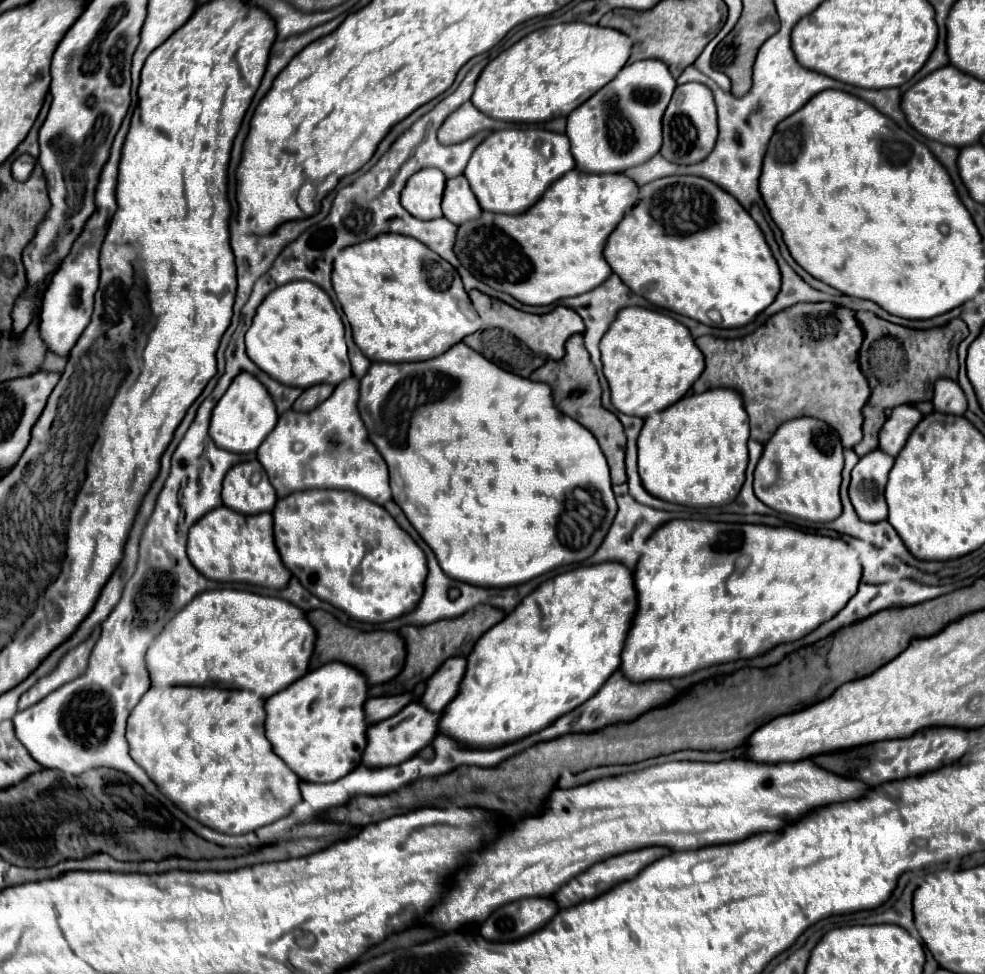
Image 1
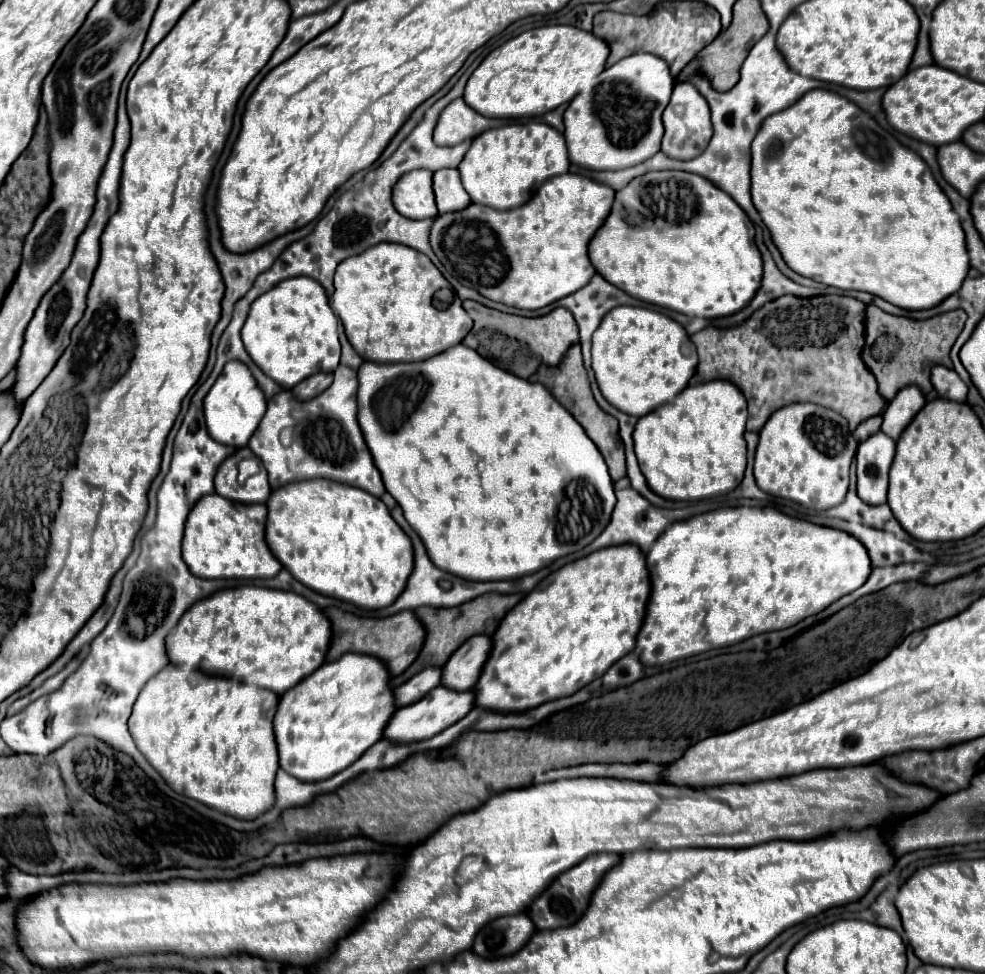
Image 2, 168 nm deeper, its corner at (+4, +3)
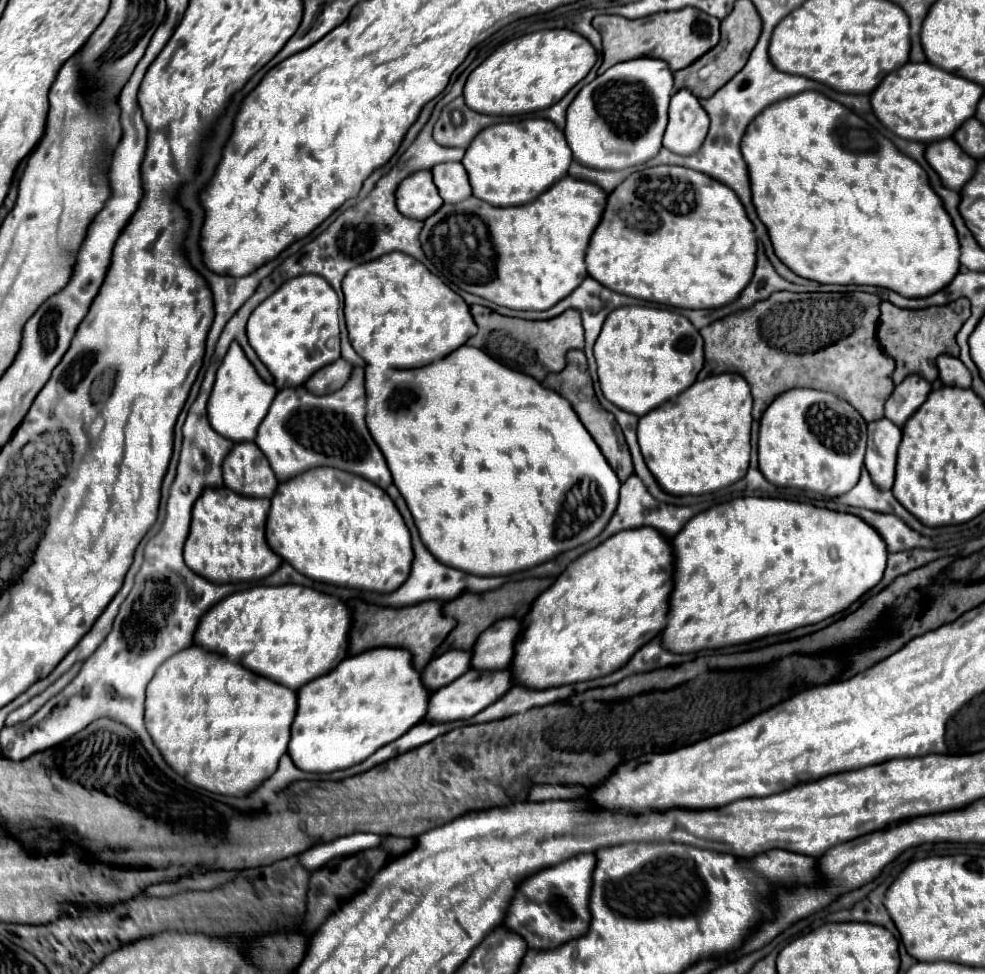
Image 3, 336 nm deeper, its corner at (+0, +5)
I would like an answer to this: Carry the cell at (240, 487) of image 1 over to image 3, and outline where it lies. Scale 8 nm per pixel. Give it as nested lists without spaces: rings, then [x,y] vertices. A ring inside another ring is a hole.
[[[236,443],[222,463],[224,485],[246,497],[272,497],[278,481],[256,443]]]

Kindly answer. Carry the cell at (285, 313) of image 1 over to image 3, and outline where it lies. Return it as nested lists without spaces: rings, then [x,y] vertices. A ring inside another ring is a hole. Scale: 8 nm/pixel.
[[[300,275],[286,281],[254,309],[248,319],[248,341],[272,373],[278,389],[304,385],[314,371],[340,357],[338,309],[340,299],[336,291],[318,275]]]

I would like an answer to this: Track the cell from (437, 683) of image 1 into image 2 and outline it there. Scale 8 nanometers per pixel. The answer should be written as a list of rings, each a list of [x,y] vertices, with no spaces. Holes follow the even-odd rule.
[[[484,635],[470,637],[462,647],[458,647],[448,663],[442,667],[440,685],[454,691],[468,691],[476,685],[482,665],[490,651],[490,639]]]

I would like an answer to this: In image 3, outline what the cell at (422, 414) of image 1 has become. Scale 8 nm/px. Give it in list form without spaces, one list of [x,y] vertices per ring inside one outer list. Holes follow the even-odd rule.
[[[462,345],[448,357],[418,369],[384,369],[384,367],[366,365],[366,399],[368,399],[368,409],[366,409],[368,431],[376,441],[376,445],[380,447],[380,451],[384,453],[386,463],[392,471],[394,485],[398,487],[398,491],[408,503],[408,509],[414,515],[422,543],[430,547],[430,553],[440,563],[482,577],[510,575],[546,563],[564,551],[570,551],[582,543],[592,541],[614,515],[614,509],[618,505],[620,481],[612,471],[612,467],[606,463],[604,455],[598,451],[598,445],[594,443],[586,427],[580,423],[570,403],[564,397],[560,397],[556,391],[542,387],[534,377],[512,371],[502,363],[494,361],[482,349]]]

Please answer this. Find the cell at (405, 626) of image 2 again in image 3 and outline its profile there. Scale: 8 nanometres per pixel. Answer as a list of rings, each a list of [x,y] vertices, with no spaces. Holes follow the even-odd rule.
[[[442,601],[416,603],[414,607],[378,607],[370,603],[354,603],[354,625],[350,631],[348,655],[358,655],[374,647],[402,647],[412,653],[414,667],[422,671],[454,627],[456,621],[442,613]]]

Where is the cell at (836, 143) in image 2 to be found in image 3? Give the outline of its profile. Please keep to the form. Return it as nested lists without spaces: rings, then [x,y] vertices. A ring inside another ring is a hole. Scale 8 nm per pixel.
[[[806,91],[798,93],[794,97],[788,97],[784,101],[772,103],[766,107],[762,113],[754,117],[754,121],[748,125],[744,137],[742,137],[742,157],[748,167],[748,177],[750,177],[750,189],[752,189],[752,203],[756,207],[756,213],[760,221],[766,225],[772,247],[776,257],[792,269],[796,275],[804,279],[812,279],[818,283],[836,283],[836,285],[874,285],[874,287],[884,287],[892,289],[904,297],[928,297],[940,289],[944,289],[950,279],[958,273],[960,267],[960,247],[958,247],[958,237],[952,225],[950,215],[942,207],[942,201],[938,195],[930,189],[928,175],[926,171],[908,155],[900,153],[890,139],[886,139],[882,133],[874,131],[864,119],[860,119],[856,113],[846,109],[844,105],[828,99],[826,95],[818,91]]]

